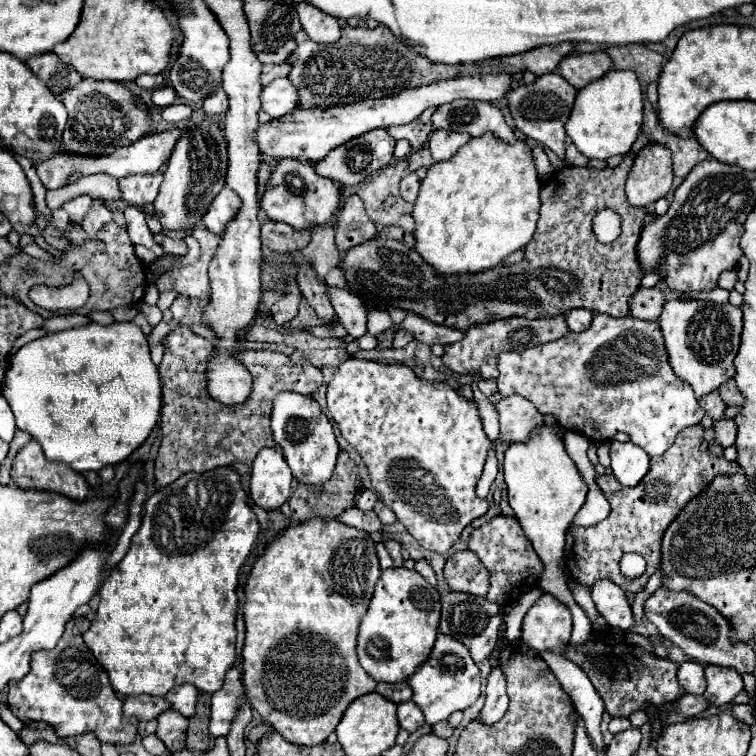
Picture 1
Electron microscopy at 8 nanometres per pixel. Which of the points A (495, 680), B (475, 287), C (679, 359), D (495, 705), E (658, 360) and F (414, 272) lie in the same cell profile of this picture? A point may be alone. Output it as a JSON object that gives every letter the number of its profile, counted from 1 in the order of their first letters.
{"A":1,"B":2,"C":3,"D":1,"E":4,"F":2}

